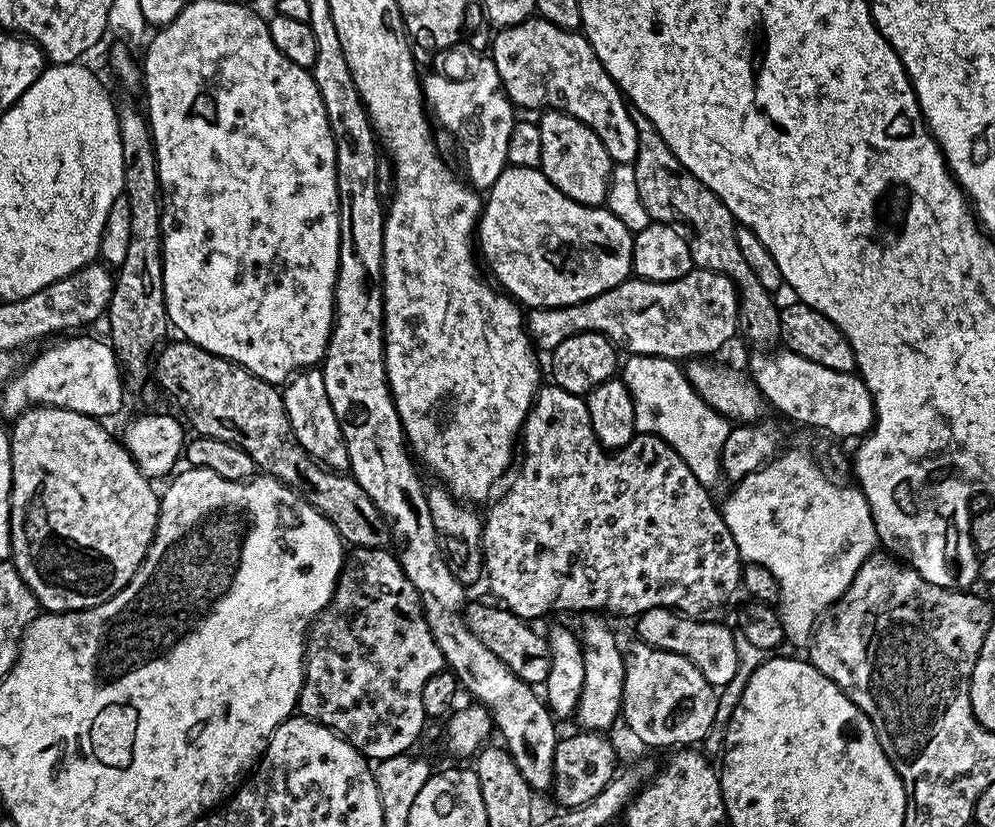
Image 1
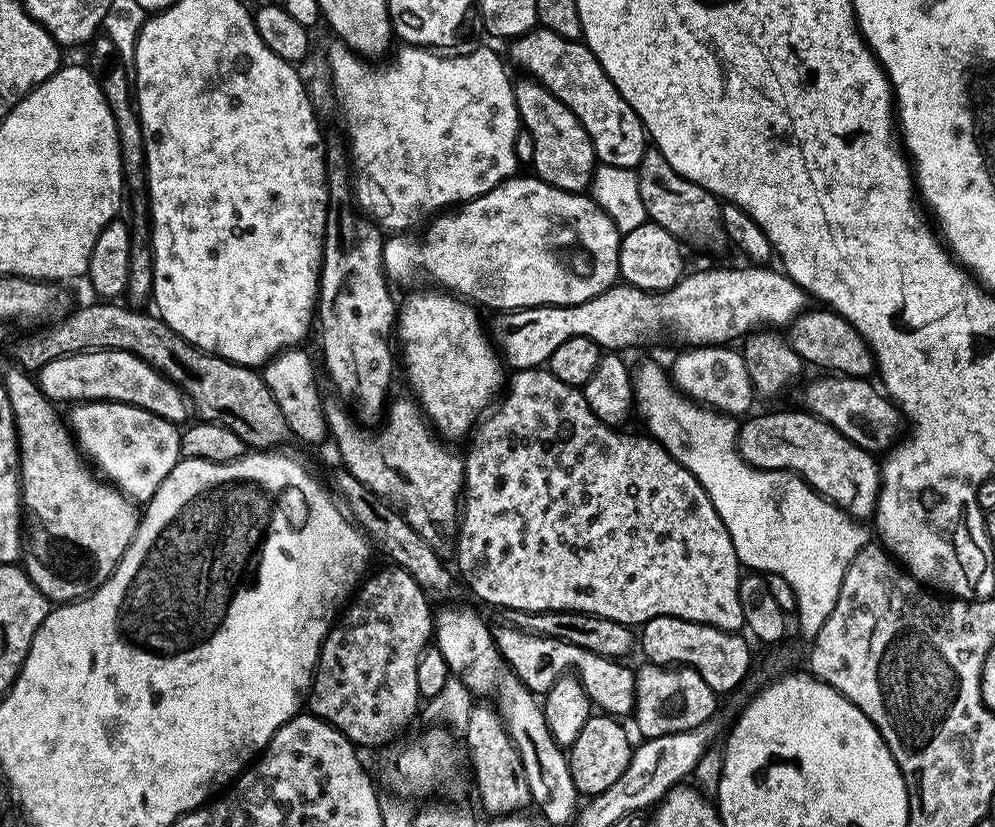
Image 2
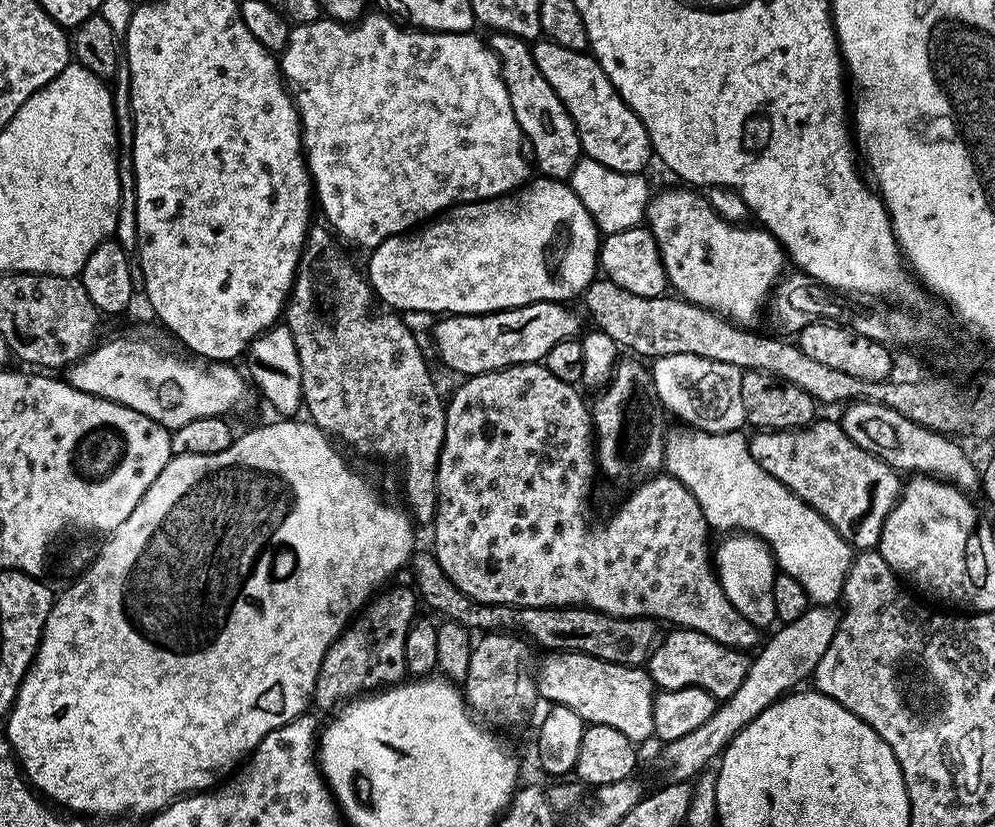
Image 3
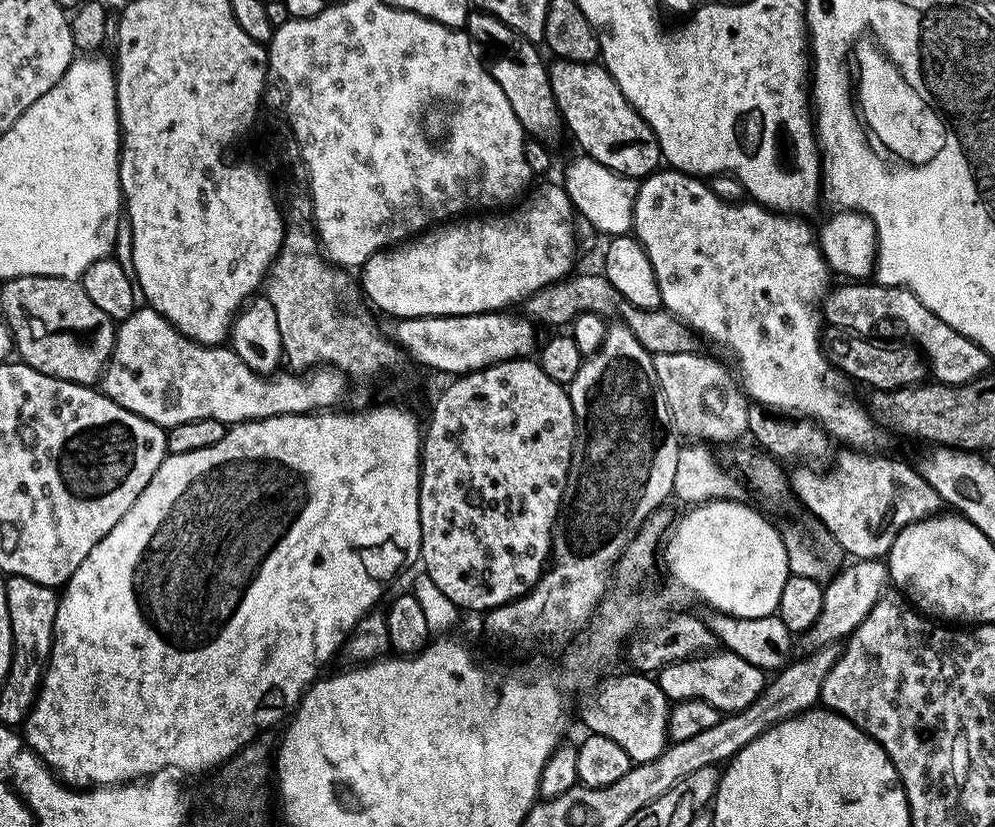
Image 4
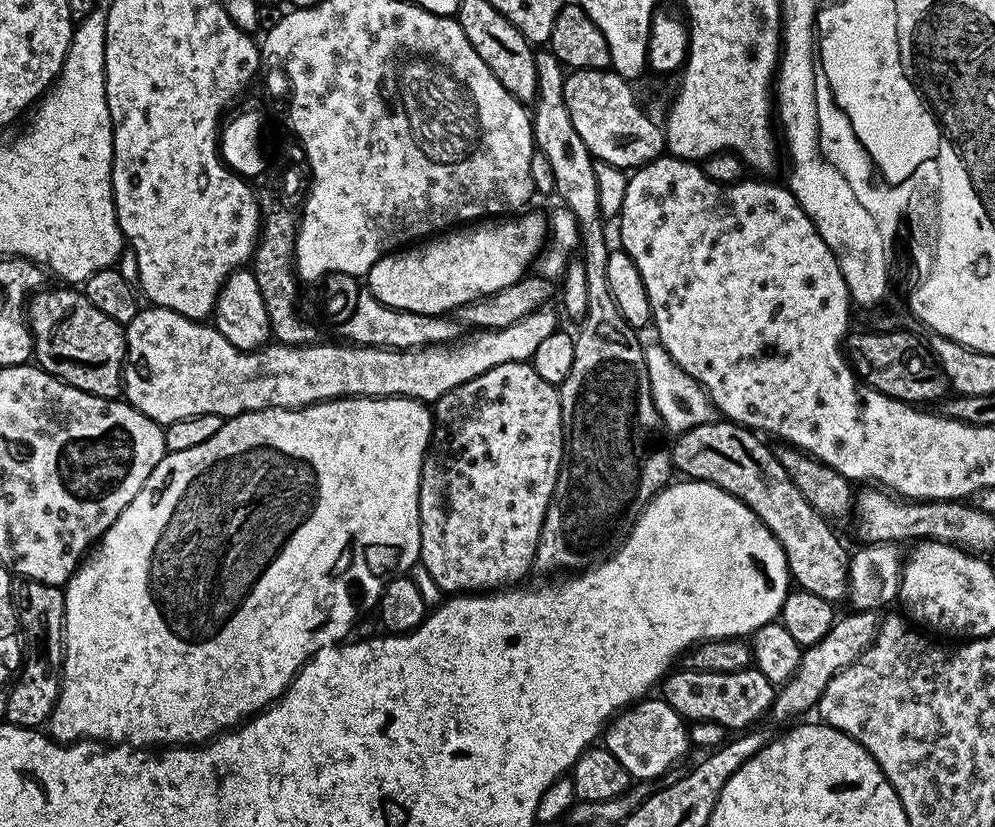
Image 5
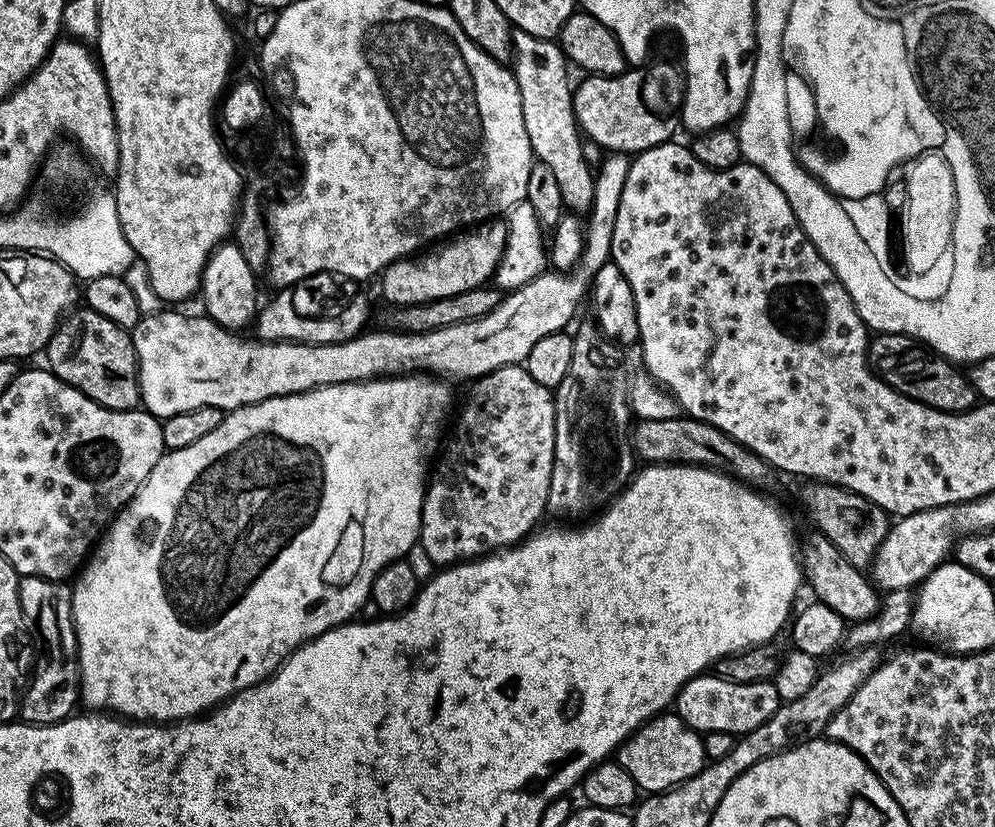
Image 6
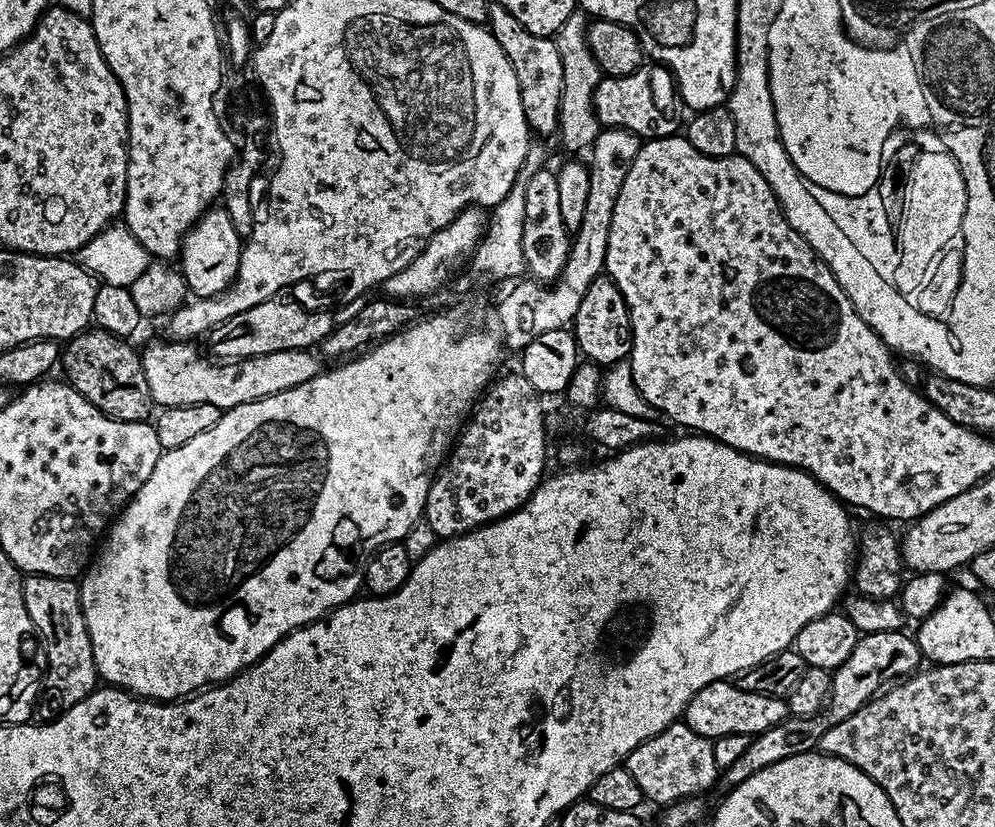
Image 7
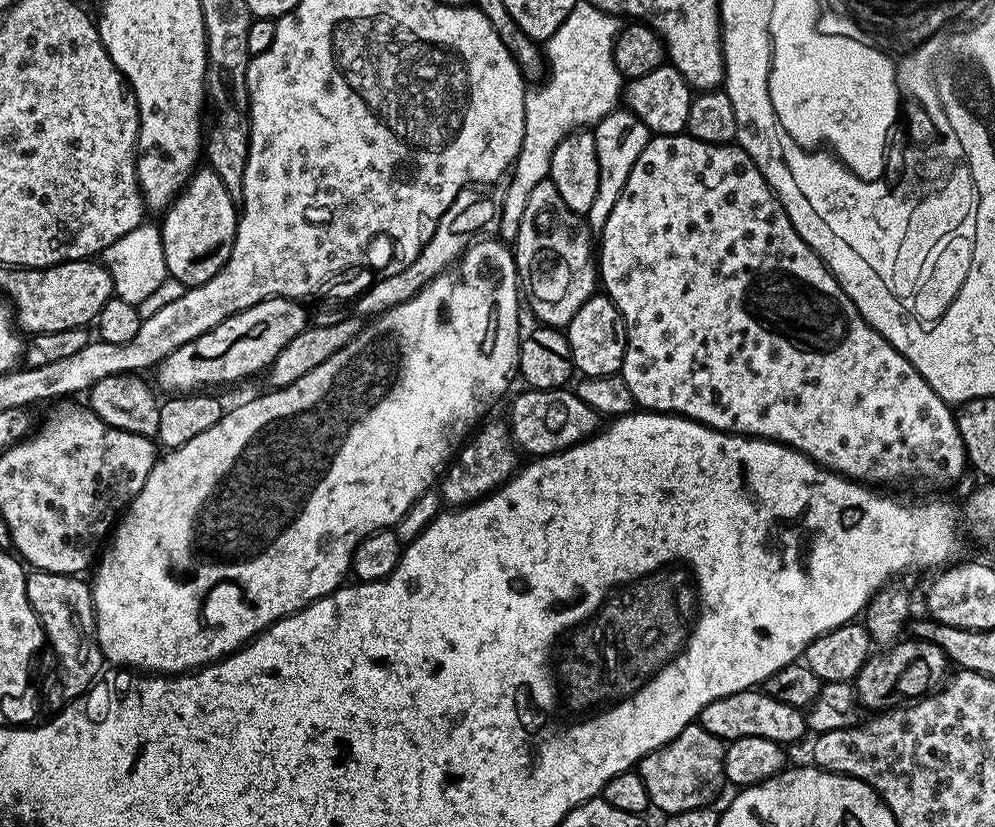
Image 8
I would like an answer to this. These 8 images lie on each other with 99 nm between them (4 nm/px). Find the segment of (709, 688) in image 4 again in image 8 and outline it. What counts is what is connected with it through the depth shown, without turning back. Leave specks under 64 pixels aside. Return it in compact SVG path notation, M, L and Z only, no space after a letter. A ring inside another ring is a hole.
M762 690L735 692L710 702L698 717L699 724L725 742L738 738L770 738L775 744L789 746L806 736L806 716L801 709L770 698Z

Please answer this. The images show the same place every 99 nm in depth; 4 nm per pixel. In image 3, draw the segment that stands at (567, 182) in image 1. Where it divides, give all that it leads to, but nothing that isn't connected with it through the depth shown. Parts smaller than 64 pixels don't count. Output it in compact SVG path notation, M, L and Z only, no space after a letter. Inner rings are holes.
M496 34L491 38L493 40L490 40L490 48L498 57L500 77L506 86L506 94L510 94L510 106L514 106L514 118L518 122L523 139L529 140L534 146L531 159L540 167L539 175L549 180L567 181L576 163L581 160L582 149L578 130L566 106L562 106L558 94L554 94L550 82L542 78L532 57L529 41L503 34Z

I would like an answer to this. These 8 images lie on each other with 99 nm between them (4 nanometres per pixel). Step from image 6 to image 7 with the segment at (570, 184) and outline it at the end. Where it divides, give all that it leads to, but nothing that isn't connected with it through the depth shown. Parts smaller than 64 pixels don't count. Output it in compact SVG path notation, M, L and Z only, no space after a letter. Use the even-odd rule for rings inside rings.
M498 2L488 5L486 27L492 37L502 46L502 54L514 66L514 78L518 78L522 110L529 129L540 136L548 136L560 127L560 103L562 102L562 54L558 54L558 46L551 36L530 34L506 6Z

